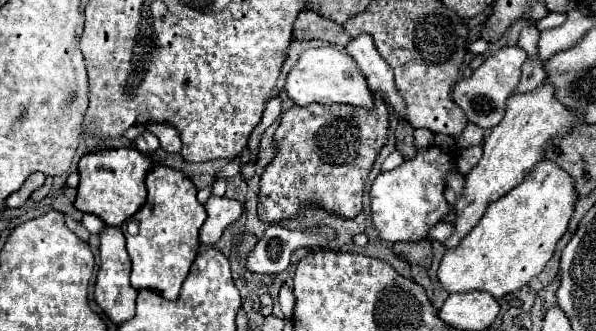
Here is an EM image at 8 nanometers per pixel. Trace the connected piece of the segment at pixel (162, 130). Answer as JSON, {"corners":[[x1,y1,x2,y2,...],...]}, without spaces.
{"corners":[[151,122,145,126,145,130,149,130,151,134,155,134,159,138,163,150,167,150,167,152,179,152,181,150,181,140,179,140,179,134,175,134,177,130,173,126]]}

